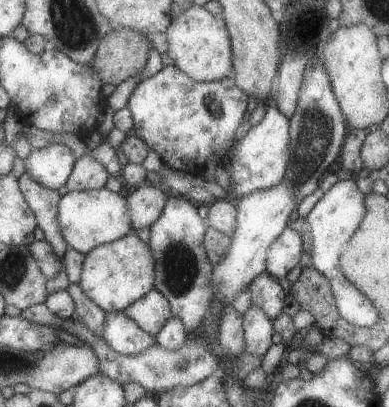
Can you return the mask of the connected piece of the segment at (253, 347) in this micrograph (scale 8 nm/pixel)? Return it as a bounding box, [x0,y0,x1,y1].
[243,303,275,359]

